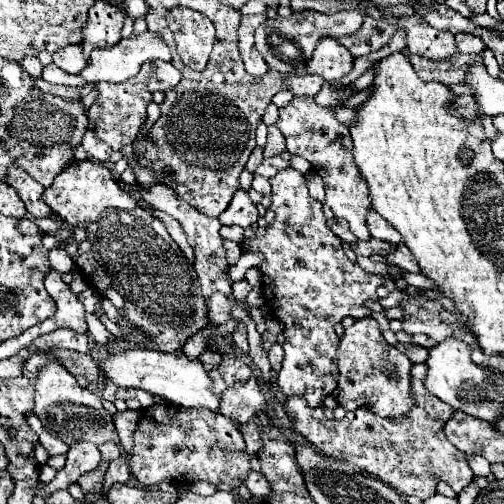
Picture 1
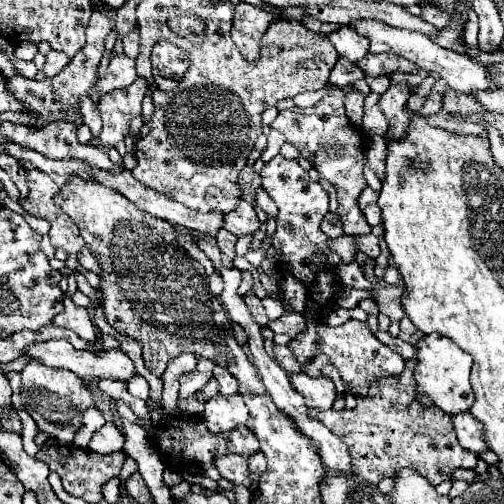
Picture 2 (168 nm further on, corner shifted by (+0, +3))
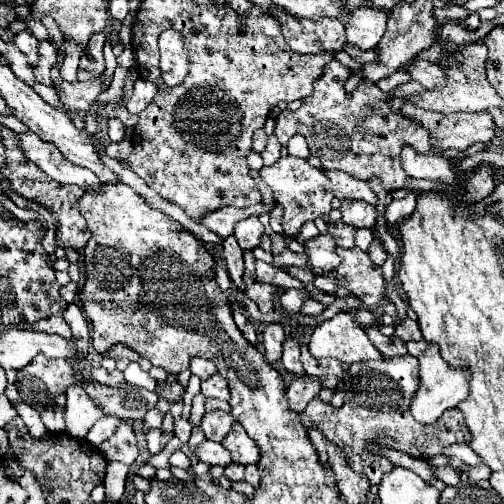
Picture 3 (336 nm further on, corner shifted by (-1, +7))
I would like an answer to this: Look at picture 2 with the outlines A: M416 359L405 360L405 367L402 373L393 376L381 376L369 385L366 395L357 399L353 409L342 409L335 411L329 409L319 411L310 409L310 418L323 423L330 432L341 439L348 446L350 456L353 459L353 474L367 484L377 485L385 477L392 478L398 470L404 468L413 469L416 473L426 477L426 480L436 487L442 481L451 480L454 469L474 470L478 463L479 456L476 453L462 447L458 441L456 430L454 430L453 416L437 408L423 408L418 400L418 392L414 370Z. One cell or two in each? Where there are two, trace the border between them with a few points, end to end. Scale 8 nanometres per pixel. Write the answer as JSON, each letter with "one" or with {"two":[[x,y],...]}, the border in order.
{"A":"one"}

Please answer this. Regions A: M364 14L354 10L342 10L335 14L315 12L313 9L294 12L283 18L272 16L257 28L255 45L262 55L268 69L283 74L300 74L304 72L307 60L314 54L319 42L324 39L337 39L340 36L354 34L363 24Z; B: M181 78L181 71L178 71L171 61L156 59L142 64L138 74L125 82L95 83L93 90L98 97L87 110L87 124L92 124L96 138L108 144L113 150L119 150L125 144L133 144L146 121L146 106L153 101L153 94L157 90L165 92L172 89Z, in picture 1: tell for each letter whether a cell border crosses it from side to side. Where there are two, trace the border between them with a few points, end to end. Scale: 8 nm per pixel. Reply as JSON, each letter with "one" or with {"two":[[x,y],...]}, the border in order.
{"A":"one","B":"one"}

